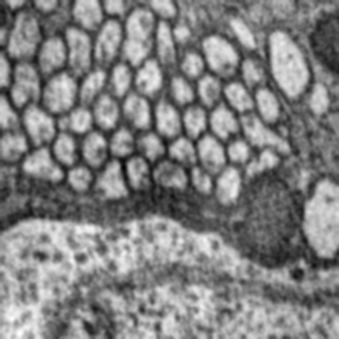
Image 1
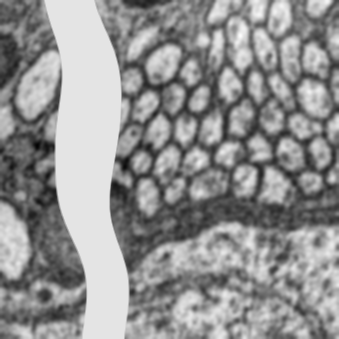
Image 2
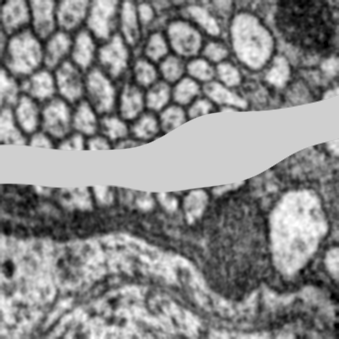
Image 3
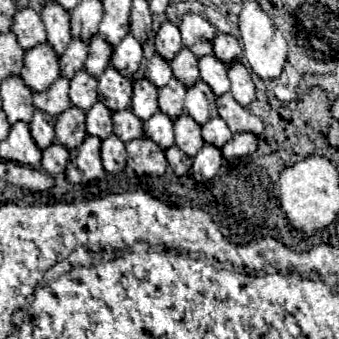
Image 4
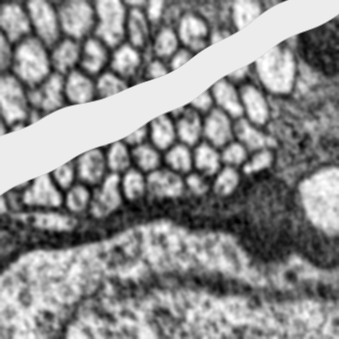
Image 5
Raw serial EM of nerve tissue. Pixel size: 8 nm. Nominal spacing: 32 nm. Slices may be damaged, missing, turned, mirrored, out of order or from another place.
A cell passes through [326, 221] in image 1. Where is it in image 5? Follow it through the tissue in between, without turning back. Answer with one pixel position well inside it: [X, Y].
[331, 199]

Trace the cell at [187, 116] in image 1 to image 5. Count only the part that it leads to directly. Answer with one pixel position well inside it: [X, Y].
[189, 128]

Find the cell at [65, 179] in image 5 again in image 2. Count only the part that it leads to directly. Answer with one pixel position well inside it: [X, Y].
[320, 154]

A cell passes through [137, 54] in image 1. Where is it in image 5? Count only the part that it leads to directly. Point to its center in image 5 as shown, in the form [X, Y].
[111, 29]

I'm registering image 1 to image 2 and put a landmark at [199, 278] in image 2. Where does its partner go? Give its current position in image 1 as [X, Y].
[188, 267]

